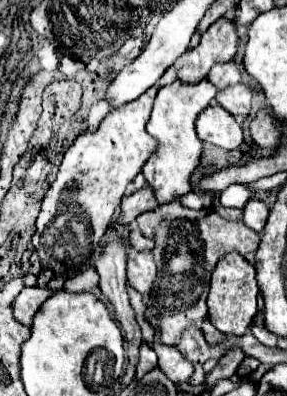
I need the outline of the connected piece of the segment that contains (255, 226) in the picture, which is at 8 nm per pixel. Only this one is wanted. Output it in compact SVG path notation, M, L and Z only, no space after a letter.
M249 200L245 210L243 210L243 222L255 232L261 232L269 216L269 206L263 200Z

